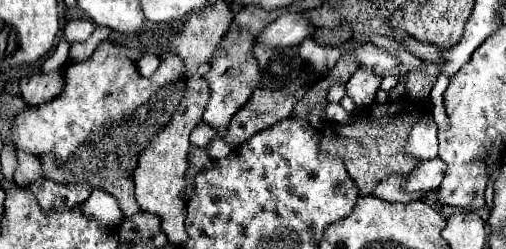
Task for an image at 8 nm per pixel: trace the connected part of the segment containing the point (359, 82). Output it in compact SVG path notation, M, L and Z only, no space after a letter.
M357 69L345 87L347 95L355 101L355 105L363 109L365 105L371 105L371 101L375 101L379 83L381 77L377 77L377 73L373 73L371 69Z

